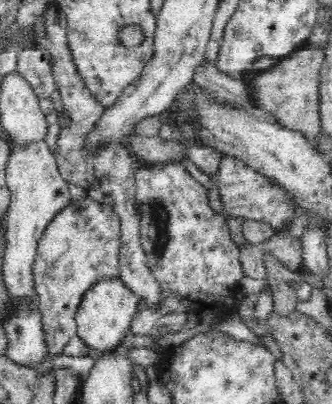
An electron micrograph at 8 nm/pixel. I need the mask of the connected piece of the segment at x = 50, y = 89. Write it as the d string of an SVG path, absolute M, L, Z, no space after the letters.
M32 45L23 48L17 56L17 71L25 75L40 99L50 97L56 90L51 55L46 46Z

